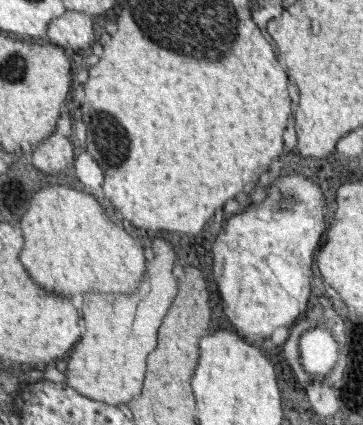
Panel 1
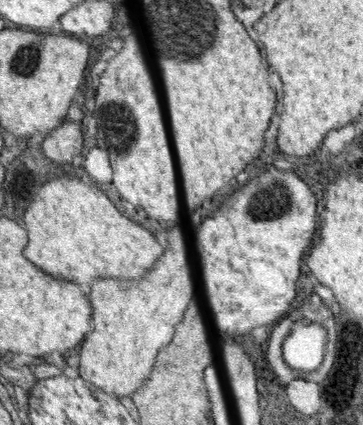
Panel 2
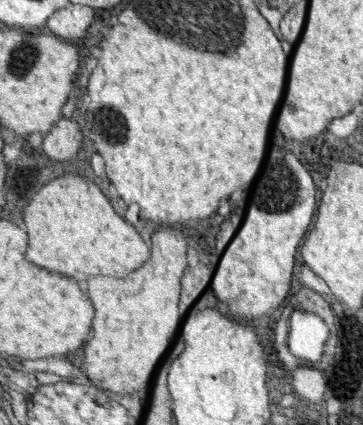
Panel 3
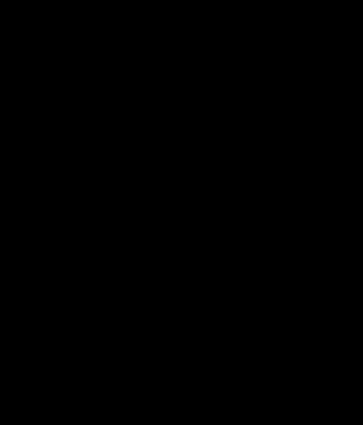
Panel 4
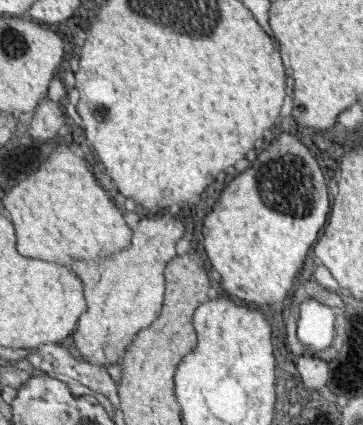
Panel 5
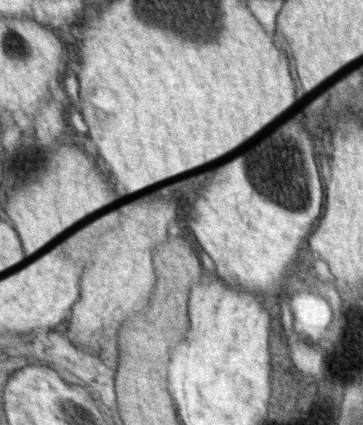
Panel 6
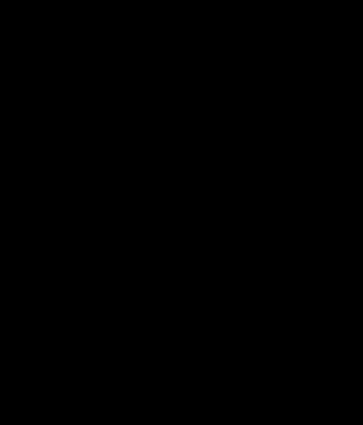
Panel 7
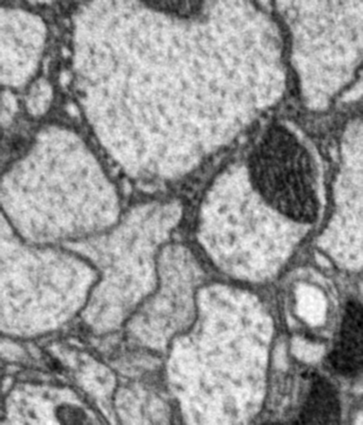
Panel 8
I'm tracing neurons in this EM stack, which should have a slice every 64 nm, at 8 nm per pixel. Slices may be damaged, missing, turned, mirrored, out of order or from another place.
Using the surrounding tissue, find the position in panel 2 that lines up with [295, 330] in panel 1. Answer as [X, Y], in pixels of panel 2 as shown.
[280, 334]

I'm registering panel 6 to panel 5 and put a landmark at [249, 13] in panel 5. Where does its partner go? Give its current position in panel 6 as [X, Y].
[256, 24]

